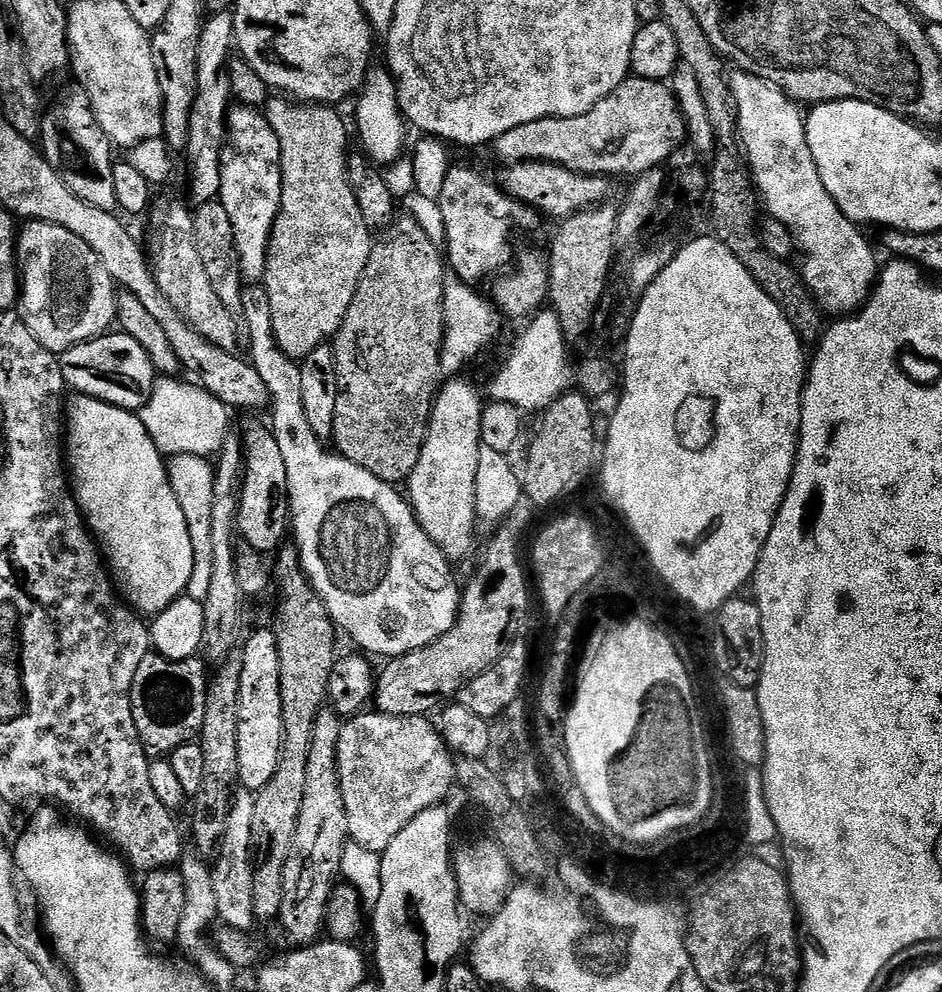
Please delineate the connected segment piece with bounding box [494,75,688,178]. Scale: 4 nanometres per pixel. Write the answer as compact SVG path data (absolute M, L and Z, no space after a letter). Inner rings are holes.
M629 75L613 92L606 94L602 102L586 110L586 114L570 118L542 118L538 122L526 122L526 126L514 126L514 130L506 130L506 134L496 139L494 149L496 148L497 158L503 162L521 164L523 160L541 160L587 176L639 178L645 172L659 169L659 164L666 163L675 154L676 147L685 143L687 135L684 116L671 87L659 80Z

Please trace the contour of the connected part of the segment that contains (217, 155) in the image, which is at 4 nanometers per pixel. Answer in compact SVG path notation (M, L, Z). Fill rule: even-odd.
M213 13L204 24L198 48L198 90L190 112L190 131L184 158L188 162L188 196L193 207L213 203L221 190L221 154L227 143L227 115L232 104L228 62L234 48L233 16Z

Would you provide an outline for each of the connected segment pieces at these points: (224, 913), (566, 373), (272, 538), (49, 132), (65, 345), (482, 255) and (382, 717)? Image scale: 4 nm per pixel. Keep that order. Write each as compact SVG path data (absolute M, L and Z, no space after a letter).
M247 790L235 793L230 810L229 820L226 822L225 834L218 845L216 864L211 869L214 893L217 898L217 914L225 926L237 928L247 932L257 923L256 903L254 902L254 806L256 797Z
M540 310L535 313L532 325L516 340L516 345L508 352L504 365L492 380L493 401L510 403L521 410L527 410L536 400L536 392L553 392L560 397L569 391L572 368L568 365L568 348L558 314L553 310Z
M264 425L252 427L243 435L244 479L241 481L240 510L237 516L237 531L241 539L261 554L275 553L288 534L290 501L286 482L286 462L277 439Z
M79 86L66 89L64 97L45 111L40 134L44 159L50 162L74 195L90 206L98 206L98 210L113 211L117 207L112 158L114 145L99 126L86 90Z
M33 220L19 229L16 242L16 258L18 271L22 277L22 287L18 301L18 315L24 324L38 338L38 342L46 350L57 354L70 350L79 344L87 344L98 336L103 336L113 327L116 318L117 285L112 275L102 266L100 256L78 238L78 234L70 234L70 230L62 230L62 226L54 226L50 222Z
M452 166L446 174L439 201L446 222L447 263L458 279L473 286L487 276L503 273L513 263L512 227L517 224L520 228L532 228L538 221L535 208L513 200L499 183L492 181L491 184L476 168Z
M365 710L351 717L341 727L338 740L338 774L350 840L362 845L366 852L383 852L418 814L444 802L456 784L455 766L453 753L437 725L424 716L387 716L384 712Z

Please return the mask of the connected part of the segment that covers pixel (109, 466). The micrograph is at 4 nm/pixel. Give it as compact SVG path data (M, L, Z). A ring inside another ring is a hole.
M73 395L66 404L66 468L70 473L70 487L76 497L76 504L80 507L80 514L84 518L84 523L88 525L88 531L92 533L106 561L106 567L119 595L137 613L143 614L145 617L155 618L166 611L175 600L188 591L190 574L194 570L194 546L190 542L190 530L186 526L182 506L178 506L178 498L168 481L165 457L161 456L159 450L154 446L150 434L146 434L146 426L142 426L139 415L135 412L127 412L125 408L116 408L112 404L107 404L104 400L95 400L93 396Z

